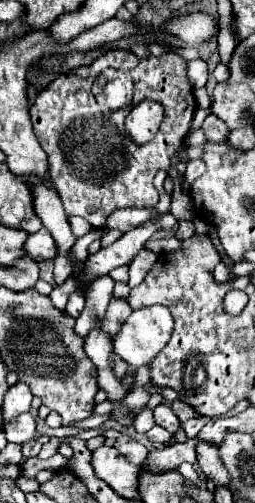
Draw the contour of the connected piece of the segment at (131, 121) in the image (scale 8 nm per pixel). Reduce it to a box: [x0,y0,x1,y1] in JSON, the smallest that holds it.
[125,102,164,145]

